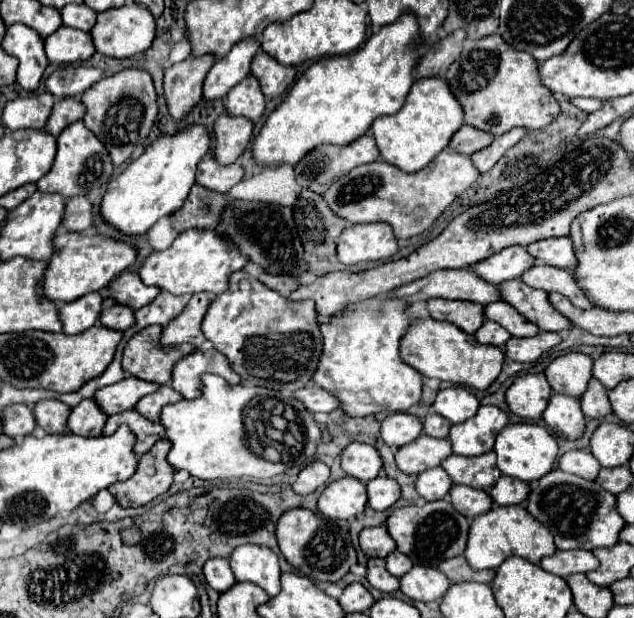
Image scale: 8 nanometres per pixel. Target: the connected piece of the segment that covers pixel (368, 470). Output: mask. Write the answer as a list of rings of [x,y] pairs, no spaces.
[[[349,444],[341,454],[341,470],[361,482],[369,482],[379,476],[381,458],[371,444]]]

